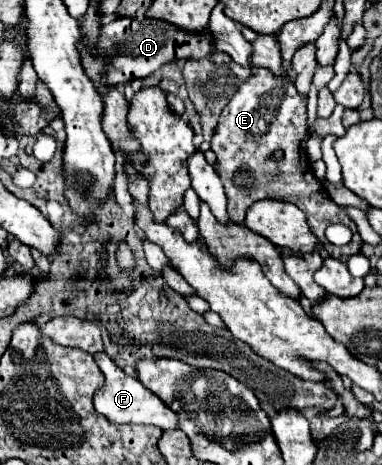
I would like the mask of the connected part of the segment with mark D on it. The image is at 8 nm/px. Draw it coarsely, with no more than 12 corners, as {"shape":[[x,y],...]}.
{"shape":[[119,17],[81,39],[97,91],[213,51],[209,33]]}

